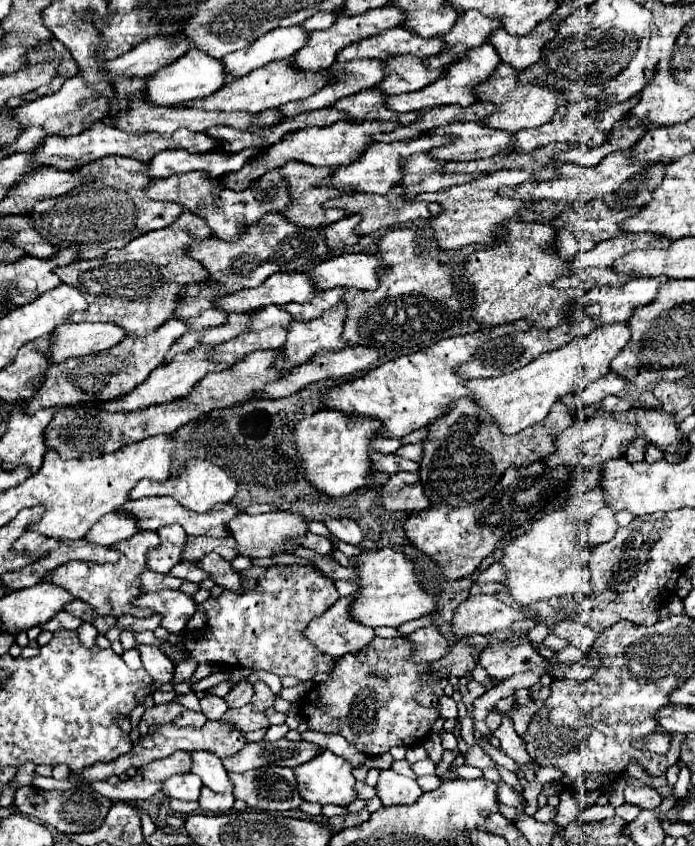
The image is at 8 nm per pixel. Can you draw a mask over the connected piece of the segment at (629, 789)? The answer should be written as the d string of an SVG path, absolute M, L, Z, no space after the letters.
M630 780L624 790L624 800L626 804L638 806L638 808L656 808L662 802L656 790L652 790L650 786L634 786Z

